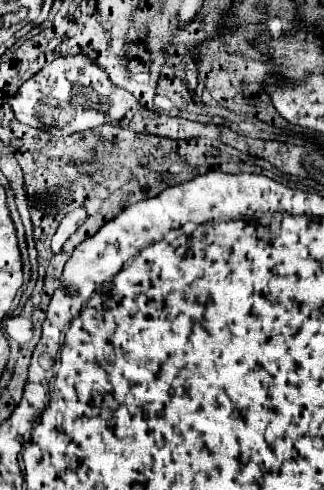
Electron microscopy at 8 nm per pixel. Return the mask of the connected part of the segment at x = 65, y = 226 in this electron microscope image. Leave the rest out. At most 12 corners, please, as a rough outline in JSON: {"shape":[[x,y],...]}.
{"shape":[[75,209],[61,221],[51,243],[53,253],[87,219],[87,211]]}

